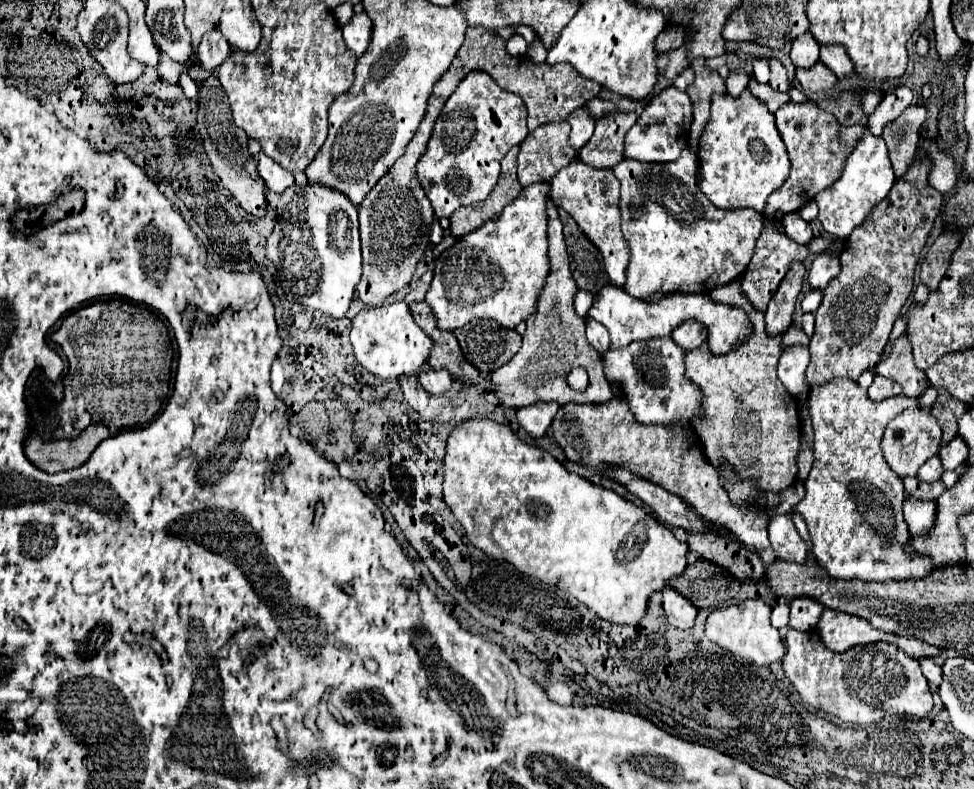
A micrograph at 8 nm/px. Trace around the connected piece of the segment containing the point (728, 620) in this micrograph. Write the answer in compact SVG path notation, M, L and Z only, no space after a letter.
M745 600L741 604L717 608L709 614L705 634L709 640L719 644L723 650L731 652L733 656L745 658L751 664L757 666L769 666L785 654L785 646L781 642L779 630L771 626L769 622L771 616L771 606L767 606L763 600Z

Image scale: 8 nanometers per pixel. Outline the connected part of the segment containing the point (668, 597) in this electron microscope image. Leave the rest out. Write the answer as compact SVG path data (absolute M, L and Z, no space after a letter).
M671 588L663 590L663 610L665 610L671 626L675 626L679 630L693 628L697 608L693 604L689 604L687 600L681 600L681 596L677 596L677 592L673 592Z

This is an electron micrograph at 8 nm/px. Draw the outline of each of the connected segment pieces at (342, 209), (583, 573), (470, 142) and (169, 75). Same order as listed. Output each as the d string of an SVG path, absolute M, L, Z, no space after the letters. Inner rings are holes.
M293 184L281 194L275 212L275 230L267 240L267 258L277 266L279 282L283 284L285 294L295 292L297 296L301 296L313 292L317 280L327 278L327 284L341 284L341 316L345 316L353 300L357 280L361 280L357 206L333 188L325 188L321 184ZM315 254L319 254L319 264L315 260ZM293 284L295 288L291 288Z
M471 418L471 420L463 420L447 438L447 448L445 448L445 468L443 468L443 500L445 504L451 508L455 520L465 528L465 536L469 538L469 542L483 550L487 556L495 558L495 560L505 560L509 564L513 564L521 574L527 574L527 576L533 576L533 578L539 578L541 582L545 584L551 584L551 586L557 586L559 590L565 590L569 594L573 594L579 602L583 602L589 610L593 610L599 618L603 620L609 620L609 622L619 622L619 624L635 624L639 622L645 612L647 612L647 598L649 594L661 590L665 586L667 580L671 580L673 576L679 576L683 574L683 570L687 568L687 552L689 552L689 546L687 542L681 542L675 538L675 534L665 526L661 524L655 516L647 514L643 508L635 506L633 502L627 502L623 500L621 496L617 496L613 490L607 490L607 488L601 488L597 484L591 484L589 480L573 474L573 472L567 472L563 464L559 464L549 452L537 448L537 446L531 446L527 442L523 442L509 426L505 424L497 424L497 422L491 422L491 420L483 420L483 418Z
M469 72L459 84L459 88L453 92L453 96L447 100L445 108L441 110L433 126L431 138L427 142L427 150L417 162L417 178L427 198L431 200L435 218L441 218L441 216L449 218L457 208L485 200L497 184L501 158L513 146L521 144L527 132L529 132L527 130L527 108L521 96L509 94L503 88L499 88L499 84L485 72Z
M161 52L161 60L159 60L159 74L169 82L169 84L177 84L177 78L181 72L189 72L193 64L177 64L173 60L169 60L169 56L165 56Z

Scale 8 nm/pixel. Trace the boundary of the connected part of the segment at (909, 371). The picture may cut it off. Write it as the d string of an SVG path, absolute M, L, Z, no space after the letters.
M901 334L895 342L891 352L877 362L877 366L873 368L875 374L897 380L907 396L917 396L925 384L929 382L925 372L921 372L915 364L913 364L913 356L911 356L911 342L907 340L905 334Z

